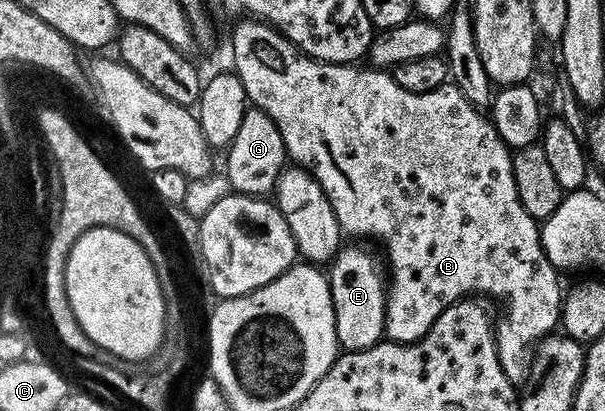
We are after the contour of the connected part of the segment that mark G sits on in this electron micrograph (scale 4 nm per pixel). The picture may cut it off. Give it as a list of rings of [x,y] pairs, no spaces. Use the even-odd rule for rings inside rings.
[[[254,105],[246,109],[239,132],[235,132],[235,140],[231,140],[224,154],[225,178],[233,185],[230,187],[238,194],[250,194],[252,198],[272,195],[282,170],[287,166],[283,136],[275,120]]]

